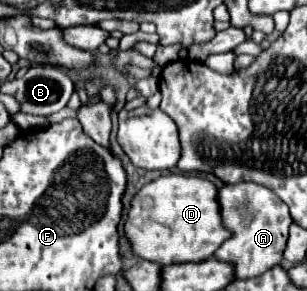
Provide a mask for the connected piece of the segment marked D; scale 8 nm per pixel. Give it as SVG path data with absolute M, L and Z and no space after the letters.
M167 174L145 184L131 202L125 232L137 256L161 266L203 262L213 256L227 238L231 238L231 230L227 230L221 222L221 206L215 184L187 174Z

